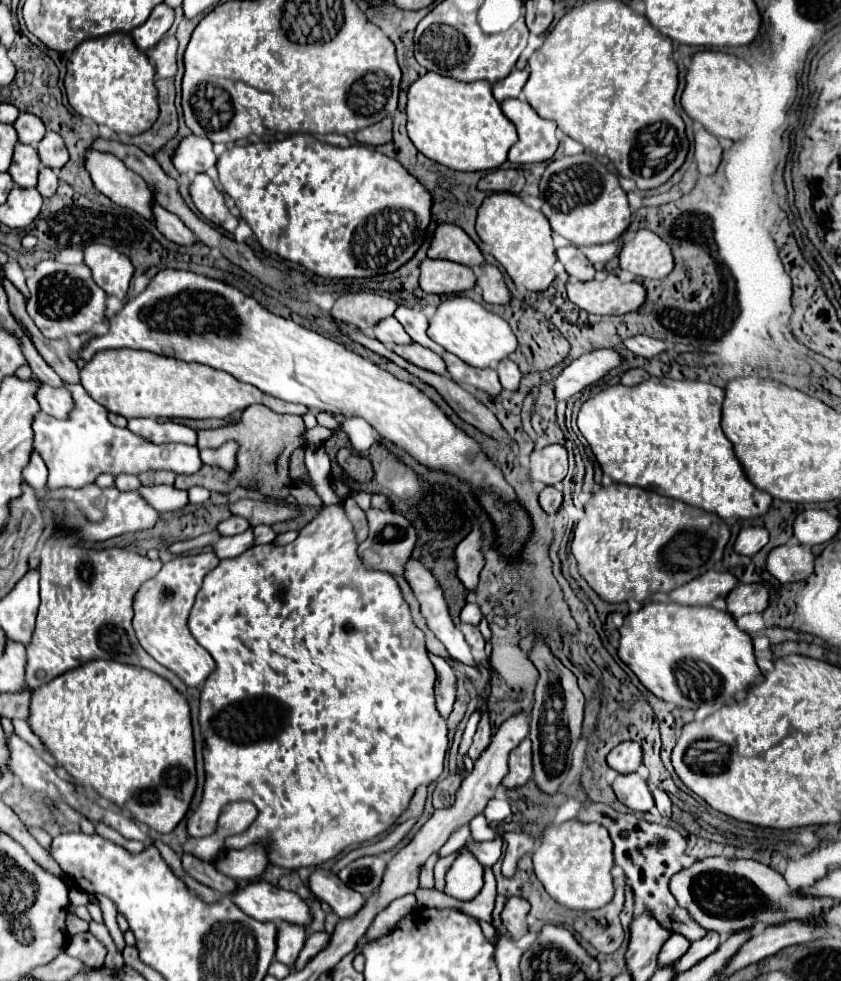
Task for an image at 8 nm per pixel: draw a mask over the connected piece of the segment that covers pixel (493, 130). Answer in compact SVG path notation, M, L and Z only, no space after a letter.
M426 73L408 89L408 135L416 149L424 153L428 159L456 169L456 171L488 171L500 167L506 157L508 149L518 141L516 127L512 121L502 113L500 103L492 95L492 85L488 81L476 83L462 83L452 77L442 77L436 73Z

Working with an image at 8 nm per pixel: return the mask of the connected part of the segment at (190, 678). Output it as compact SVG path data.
M198 553L198 555L182 555L174 557L172 561L164 563L160 573L152 579L148 579L140 589L134 593L132 609L134 609L134 631L144 647L146 653L150 653L160 665L174 671L188 687L198 687L206 681L206 677L214 671L216 663L210 657L210 653L196 643L188 629L188 615L194 605L194 597L198 589L202 587L202 579L208 571L212 571L220 559L210 553Z

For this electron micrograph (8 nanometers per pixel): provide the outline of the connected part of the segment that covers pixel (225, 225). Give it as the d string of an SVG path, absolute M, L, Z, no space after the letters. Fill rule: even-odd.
M206 173L196 175L196 179L190 185L190 193L192 193L192 201L194 201L196 209L210 223L234 233L234 229L238 227L238 219L228 211L228 207L224 203L224 195L216 189L216 185L212 183L212 179Z

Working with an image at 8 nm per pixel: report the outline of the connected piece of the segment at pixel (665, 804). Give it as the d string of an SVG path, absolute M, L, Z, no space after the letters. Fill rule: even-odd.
M654 791L654 801L656 801L658 811L662 811L662 817L670 817L672 815L672 811L670 811L670 797L664 791Z

